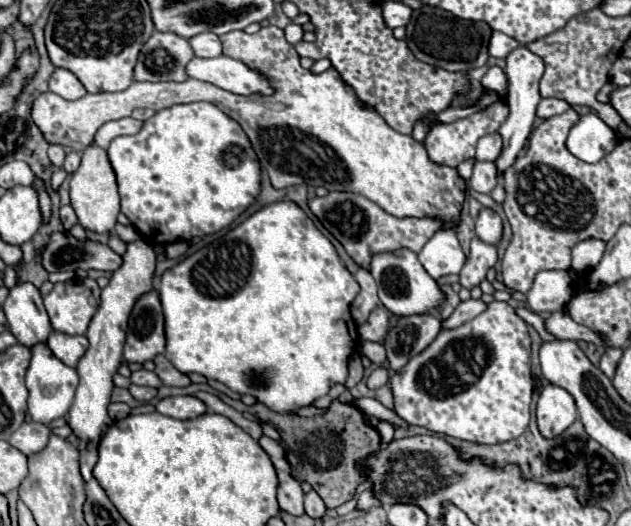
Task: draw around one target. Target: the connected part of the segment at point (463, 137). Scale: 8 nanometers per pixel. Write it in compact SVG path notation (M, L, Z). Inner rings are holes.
M498 99L496 103L492 103L490 107L486 107L484 111L478 111L466 119L458 119L454 123L440 123L440 121L434 121L434 113L430 113L428 117L424 117L422 121L430 121L430 129L426 133L426 139L424 139L424 147L428 151L428 157L430 161L438 163L438 165L448 165L448 167L456 167L460 161L466 161L466 159L474 159L474 151L476 151L476 143L480 137L488 135L488 133L496 133L498 127L506 121L508 117L508 103Z

